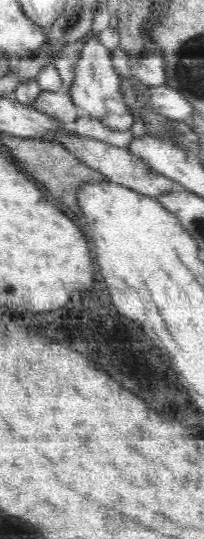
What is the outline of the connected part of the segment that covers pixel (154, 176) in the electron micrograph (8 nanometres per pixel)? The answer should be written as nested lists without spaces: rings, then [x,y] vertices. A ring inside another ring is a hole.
[[[59,134],[56,135],[58,135],[58,143],[62,144],[68,152],[78,157],[87,167],[101,172],[105,178],[118,184],[118,186],[126,187],[127,190],[146,195],[150,199],[158,199],[164,194],[176,192],[180,188],[175,180],[156,172],[144,159],[138,158],[129,149],[114,146],[88,136],[77,138],[78,134],[74,138],[65,136],[65,134],[62,134],[62,138],[59,138]]]

